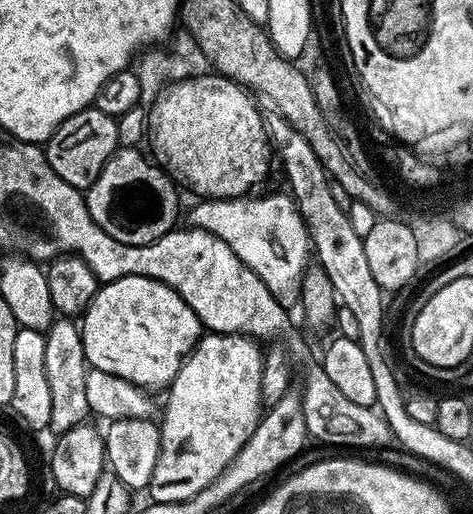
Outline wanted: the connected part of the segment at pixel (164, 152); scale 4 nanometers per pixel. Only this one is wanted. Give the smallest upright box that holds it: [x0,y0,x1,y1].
[146,74,270,196]

